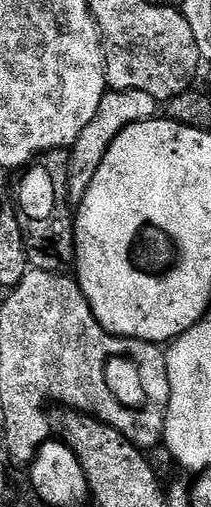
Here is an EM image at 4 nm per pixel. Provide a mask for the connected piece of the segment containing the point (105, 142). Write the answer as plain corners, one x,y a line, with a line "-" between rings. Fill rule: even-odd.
132,88
118,92
106,91
103,102
99,102
99,110
95,110
95,118
91,118
91,122
87,122
83,134
79,134
79,138
75,138
75,142
68,149
68,199
79,202
85,197
91,186
91,178
95,178
95,170
99,170
99,162
103,162
103,154
107,154
111,142
115,142
115,138
119,138
119,134
127,126
131,126
135,122
154,119
158,115
157,108
159,108
158,100
151,98
151,94
143,94
143,90

